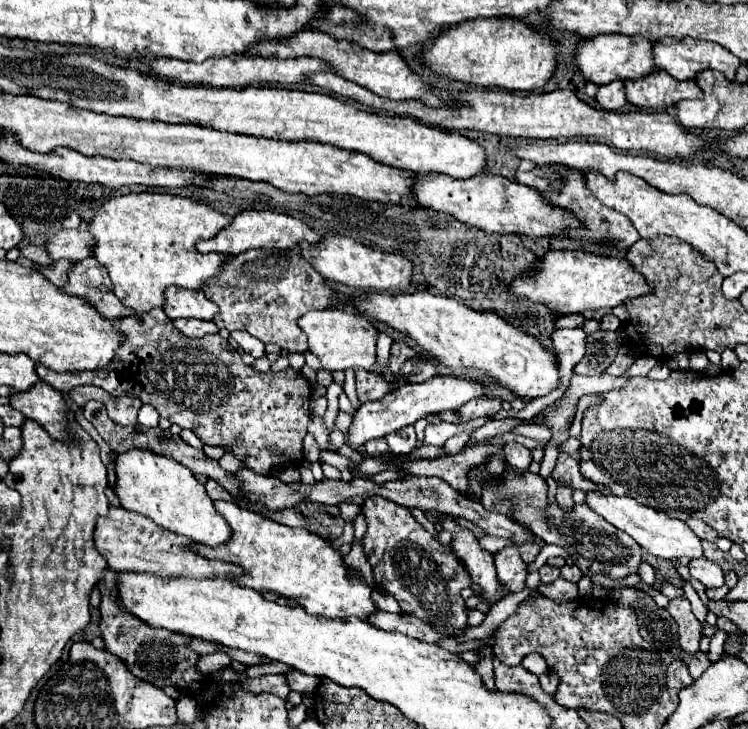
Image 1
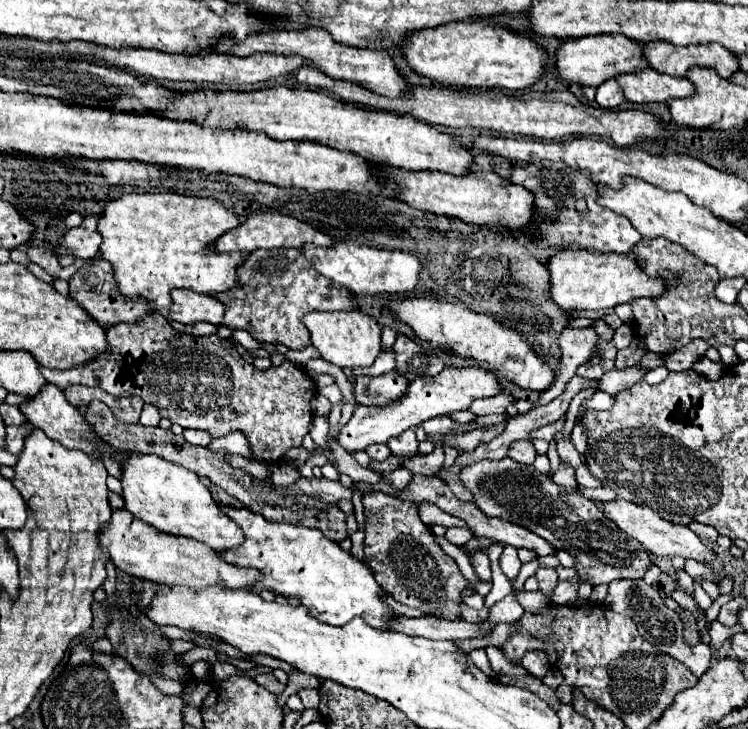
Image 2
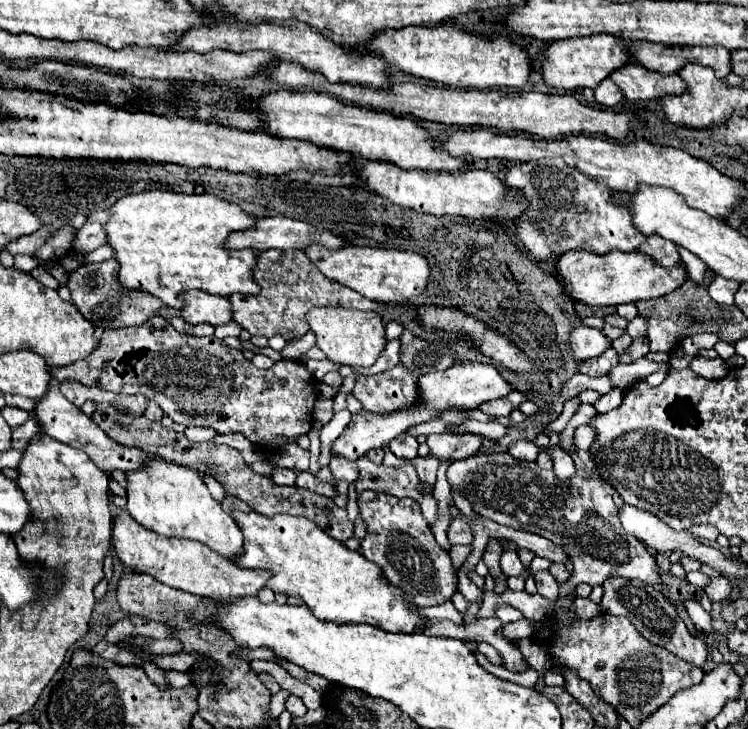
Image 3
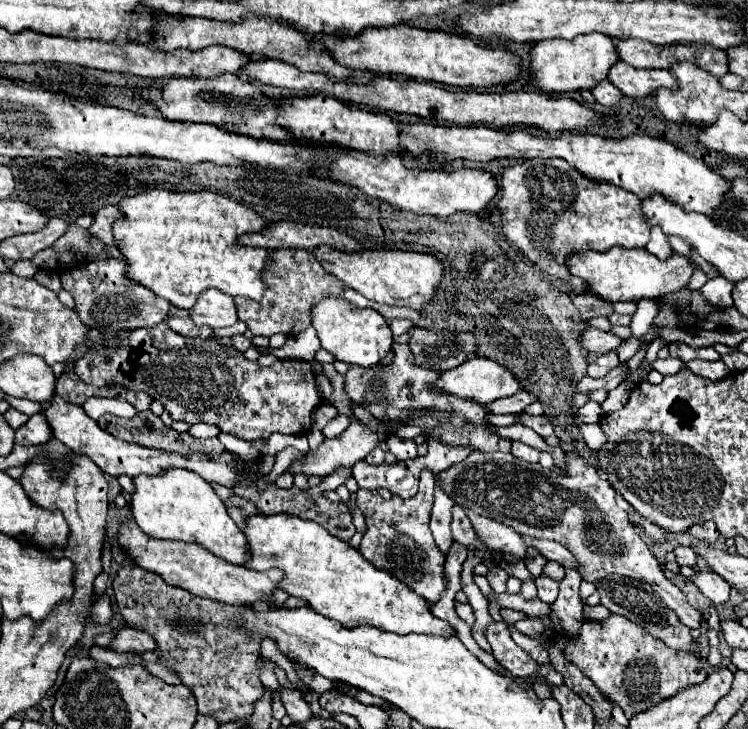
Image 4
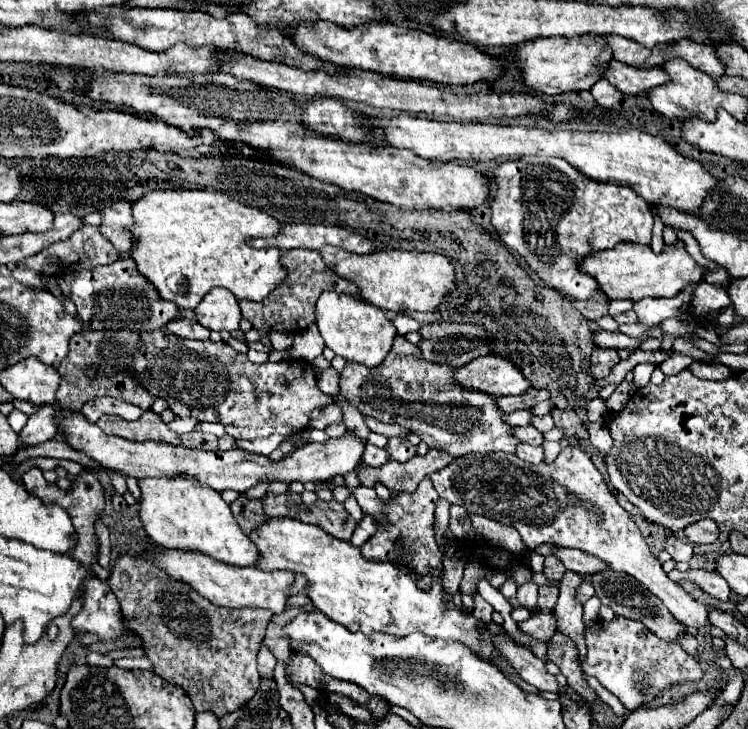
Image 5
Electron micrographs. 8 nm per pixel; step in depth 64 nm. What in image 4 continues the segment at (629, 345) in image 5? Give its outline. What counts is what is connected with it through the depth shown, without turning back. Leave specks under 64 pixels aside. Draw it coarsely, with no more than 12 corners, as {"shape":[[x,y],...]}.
{"shape":[[586,328],[582,340],[588,352],[604,354],[624,342],[612,332]]}

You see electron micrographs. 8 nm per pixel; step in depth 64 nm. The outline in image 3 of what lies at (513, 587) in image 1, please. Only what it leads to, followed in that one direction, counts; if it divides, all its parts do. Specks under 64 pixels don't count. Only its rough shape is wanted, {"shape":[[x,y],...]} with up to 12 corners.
{"shape":[[512,550],[502,554],[500,566],[506,576],[522,576],[526,566]]}

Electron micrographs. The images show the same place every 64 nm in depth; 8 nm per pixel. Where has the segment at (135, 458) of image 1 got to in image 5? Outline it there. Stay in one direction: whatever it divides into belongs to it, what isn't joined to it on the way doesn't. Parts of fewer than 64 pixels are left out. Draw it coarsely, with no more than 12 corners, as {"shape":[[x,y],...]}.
{"shape":[[144,478],[140,520],[156,544],[256,566],[256,544],[220,492]]}

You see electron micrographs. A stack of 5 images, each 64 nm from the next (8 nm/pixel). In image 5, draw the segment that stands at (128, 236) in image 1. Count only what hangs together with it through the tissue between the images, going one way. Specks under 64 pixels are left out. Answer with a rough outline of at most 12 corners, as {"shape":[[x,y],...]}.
{"shape":[[220,192],[134,202],[132,258],[164,300],[262,302],[282,224]]}

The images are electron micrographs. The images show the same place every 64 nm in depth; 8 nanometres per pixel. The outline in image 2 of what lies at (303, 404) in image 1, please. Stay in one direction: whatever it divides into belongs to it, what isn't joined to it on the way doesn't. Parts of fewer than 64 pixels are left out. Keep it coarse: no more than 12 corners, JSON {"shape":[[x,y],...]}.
{"shape":[[160,312],[108,328],[70,384],[140,396],[212,438],[244,432],[280,462],[312,420],[316,384],[266,372]]}

